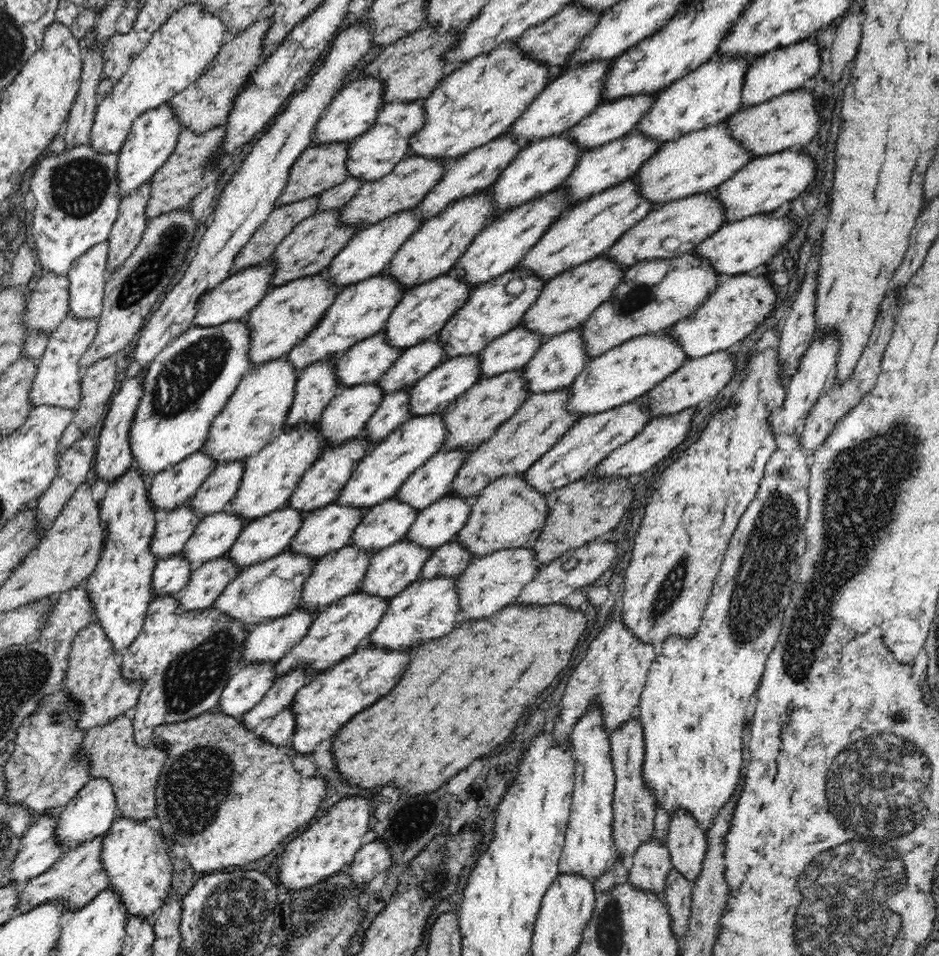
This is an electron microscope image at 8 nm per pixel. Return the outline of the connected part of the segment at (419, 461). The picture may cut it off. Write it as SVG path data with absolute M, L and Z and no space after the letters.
M442 412L412 415L407 422L378 442L371 449L370 454L356 466L354 476L342 488L336 500L337 504L358 505L370 509L383 500L396 496L400 486L410 478L411 474L441 451L440 446L446 442L446 438L448 438L448 428Z

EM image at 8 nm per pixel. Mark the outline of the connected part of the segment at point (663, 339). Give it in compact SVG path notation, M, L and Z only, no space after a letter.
M668 330L635 336L589 362L585 372L570 386L568 407L585 417L626 404L646 396L668 376L682 368L688 360L684 347L672 333L668 333Z

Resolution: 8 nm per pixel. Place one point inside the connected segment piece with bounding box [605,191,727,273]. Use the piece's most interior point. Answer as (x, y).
(692, 219)

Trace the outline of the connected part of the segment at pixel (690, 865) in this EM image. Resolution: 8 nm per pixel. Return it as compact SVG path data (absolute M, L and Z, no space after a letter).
M676 812L670 819L667 848L673 869L690 884L700 876L704 858L709 850L706 834L683 812Z

